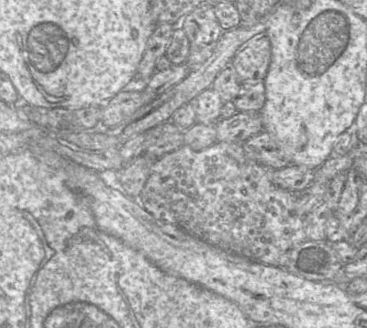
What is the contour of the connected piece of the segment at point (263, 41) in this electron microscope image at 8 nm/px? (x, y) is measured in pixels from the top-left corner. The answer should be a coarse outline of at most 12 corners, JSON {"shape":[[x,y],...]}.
{"shape":[[260,34],[239,47],[230,65],[242,81],[264,80],[270,40]]}

